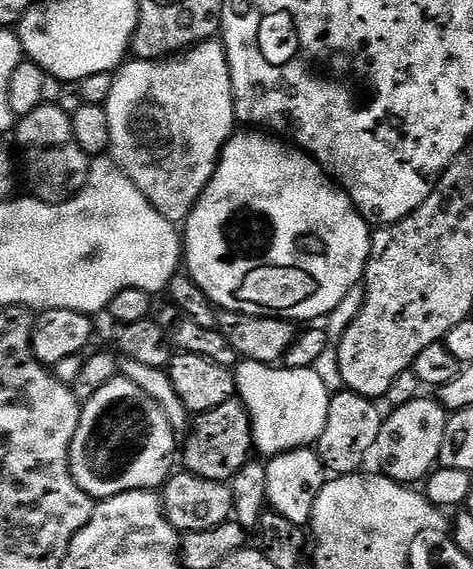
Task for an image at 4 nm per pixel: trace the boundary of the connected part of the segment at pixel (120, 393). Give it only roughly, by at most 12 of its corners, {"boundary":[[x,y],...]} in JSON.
{"boundary":[[118,377],[84,400],[69,464],[94,501],[160,488],[178,436]]}

